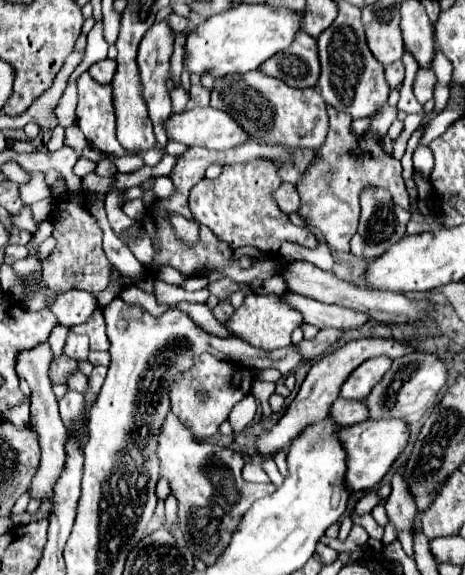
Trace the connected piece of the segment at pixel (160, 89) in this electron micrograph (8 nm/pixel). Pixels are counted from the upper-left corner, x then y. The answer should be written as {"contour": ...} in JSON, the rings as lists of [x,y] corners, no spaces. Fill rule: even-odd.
{"contour":[[[156,22],[142,38],[140,48],[138,48],[138,70],[140,70],[140,84],[142,84],[142,96],[144,102],[148,106],[148,116],[154,124],[154,136],[156,136],[156,146],[148,152],[142,154],[142,160],[146,166],[156,166],[162,158],[164,158],[164,146],[168,144],[166,132],[164,132],[164,124],[168,120],[168,116],[172,114],[172,106],[170,106],[170,96],[166,90],[166,74],[170,70],[170,56],[172,56],[172,44],[174,44],[174,32],[168,28],[166,22]]]}

